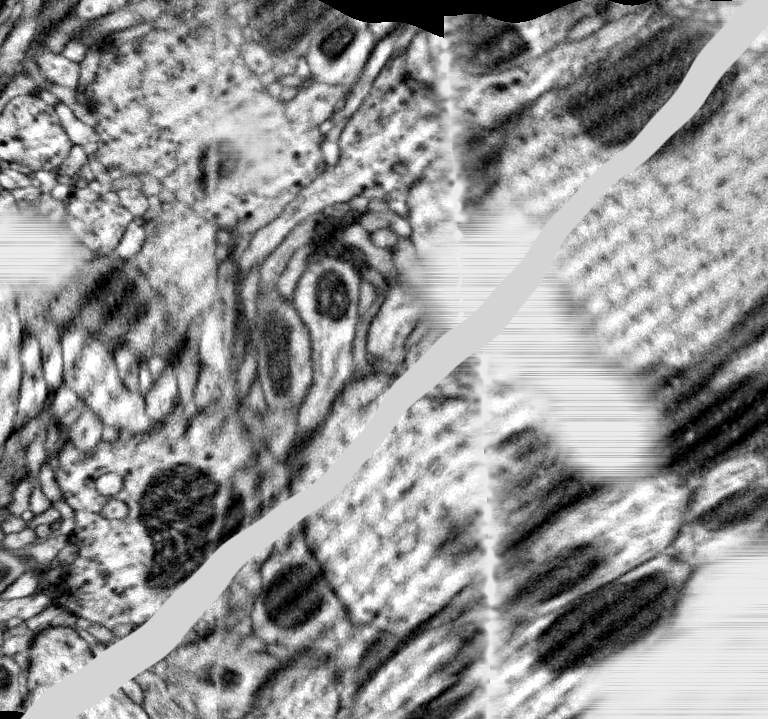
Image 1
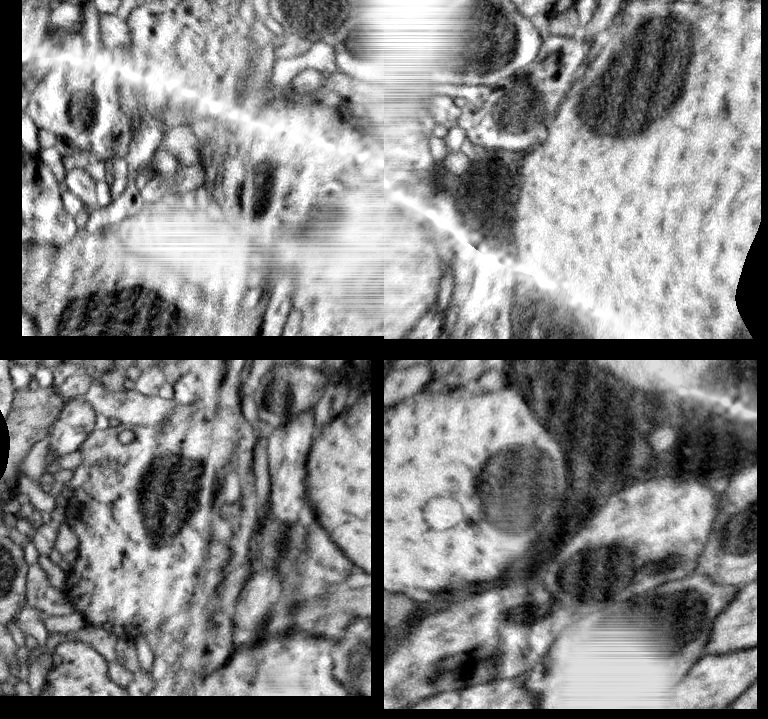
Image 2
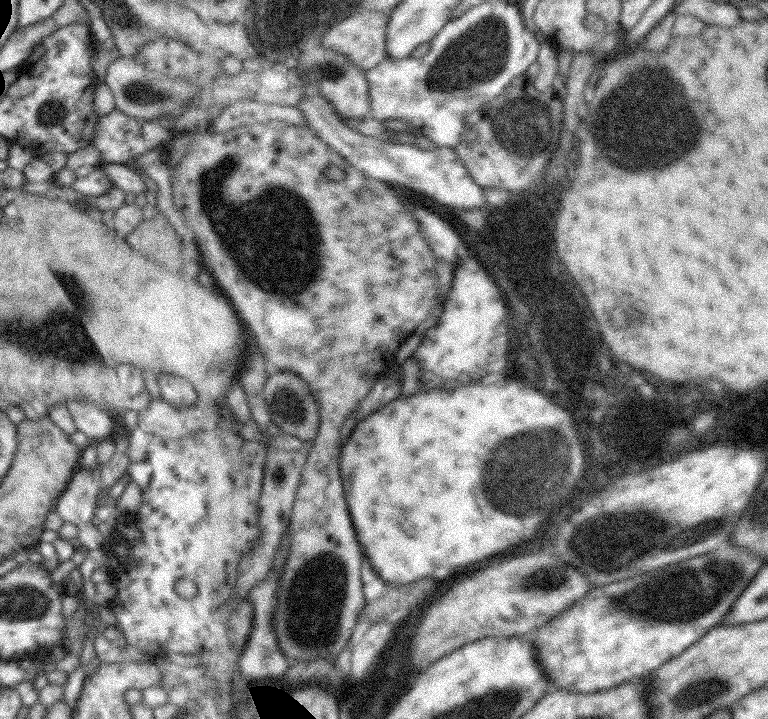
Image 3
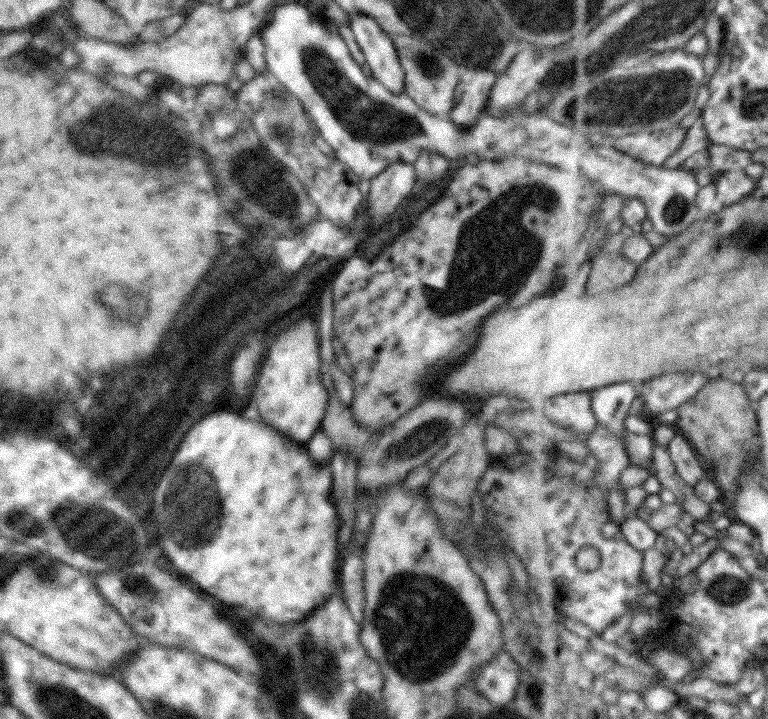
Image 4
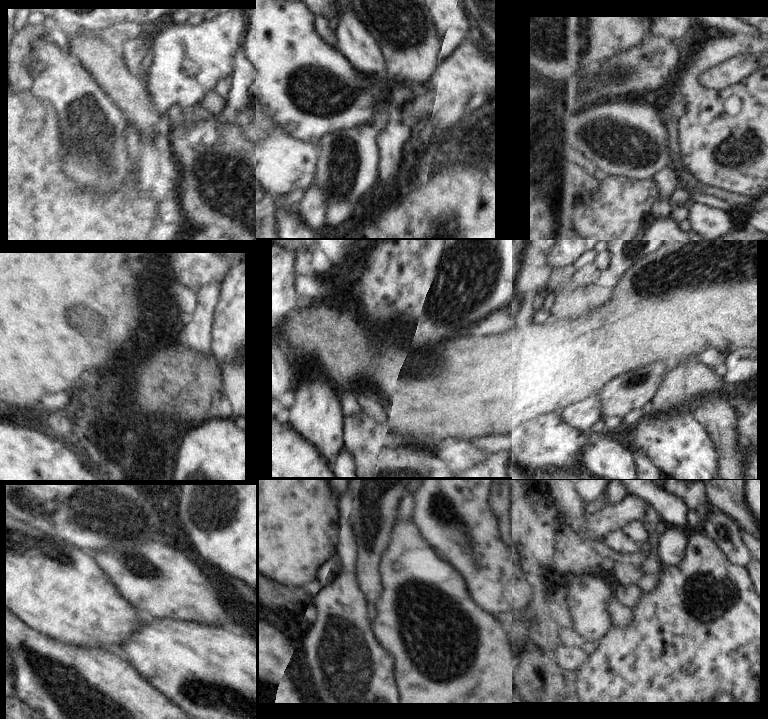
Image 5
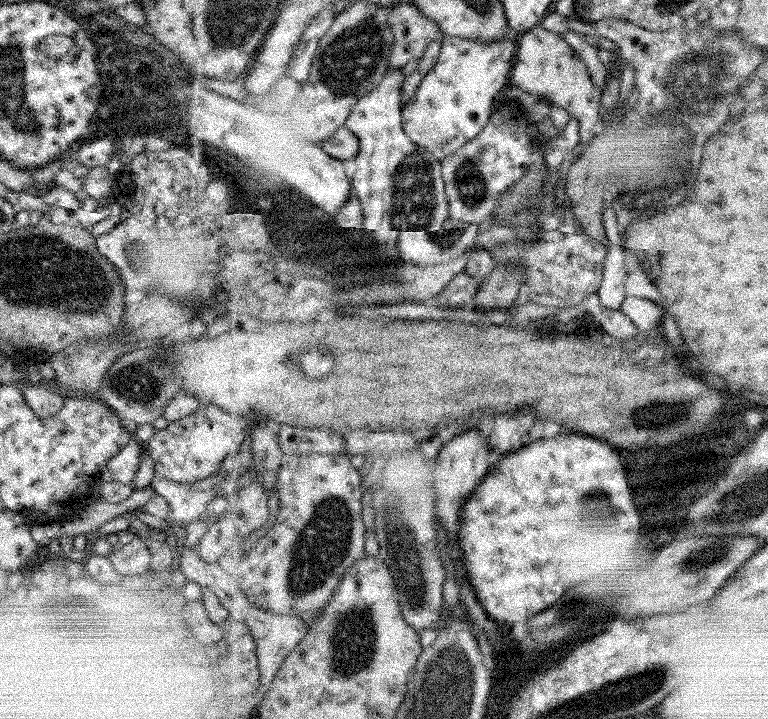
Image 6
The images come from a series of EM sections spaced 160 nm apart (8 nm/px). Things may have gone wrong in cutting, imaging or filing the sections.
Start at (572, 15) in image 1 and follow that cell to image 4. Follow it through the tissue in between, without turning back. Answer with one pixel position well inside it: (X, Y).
(361, 121)

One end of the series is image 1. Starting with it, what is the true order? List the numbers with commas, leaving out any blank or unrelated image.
1, 2, 3, 4, 5, 6

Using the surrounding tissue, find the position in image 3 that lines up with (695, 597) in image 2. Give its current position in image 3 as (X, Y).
(685, 581)

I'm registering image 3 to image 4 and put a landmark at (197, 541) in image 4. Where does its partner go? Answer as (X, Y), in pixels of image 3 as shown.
(523, 511)

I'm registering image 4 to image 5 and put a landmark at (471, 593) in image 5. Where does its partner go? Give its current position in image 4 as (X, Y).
(462, 590)

